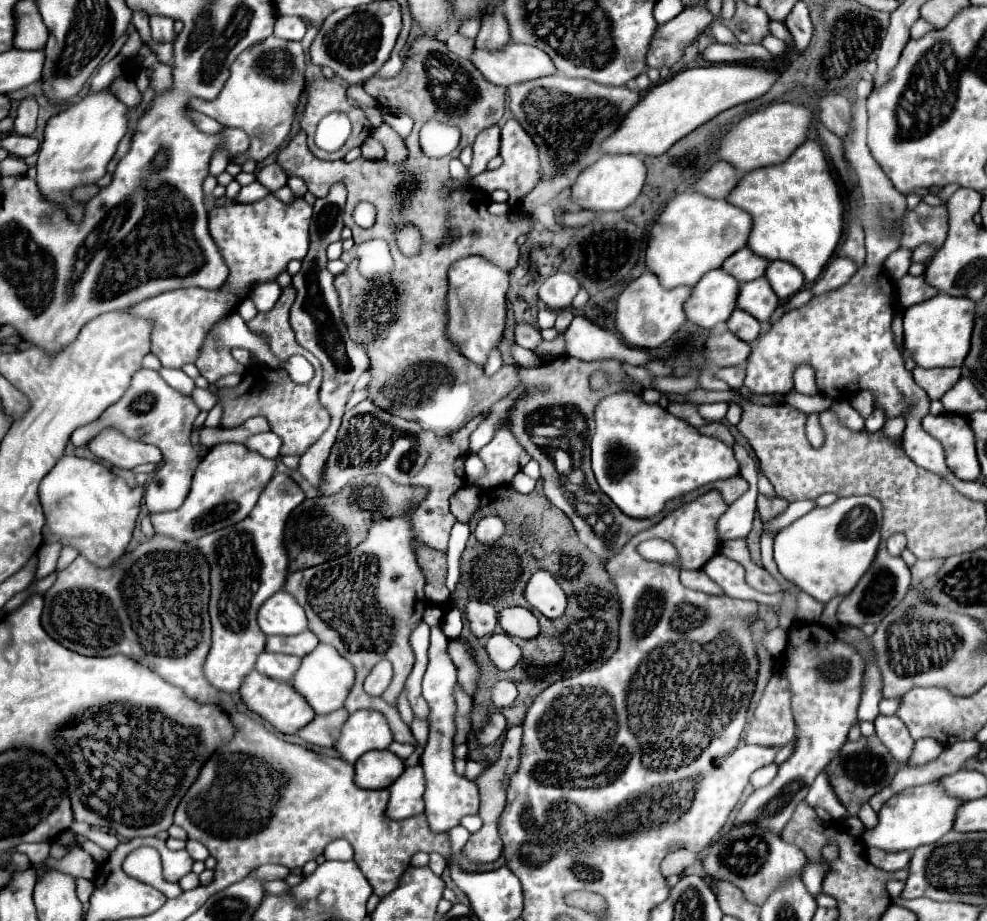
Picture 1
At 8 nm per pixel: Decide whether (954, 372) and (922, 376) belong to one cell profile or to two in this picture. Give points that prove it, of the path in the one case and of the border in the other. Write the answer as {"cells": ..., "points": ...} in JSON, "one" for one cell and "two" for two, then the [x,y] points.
{"cells":"one","points":[[938,382]]}

